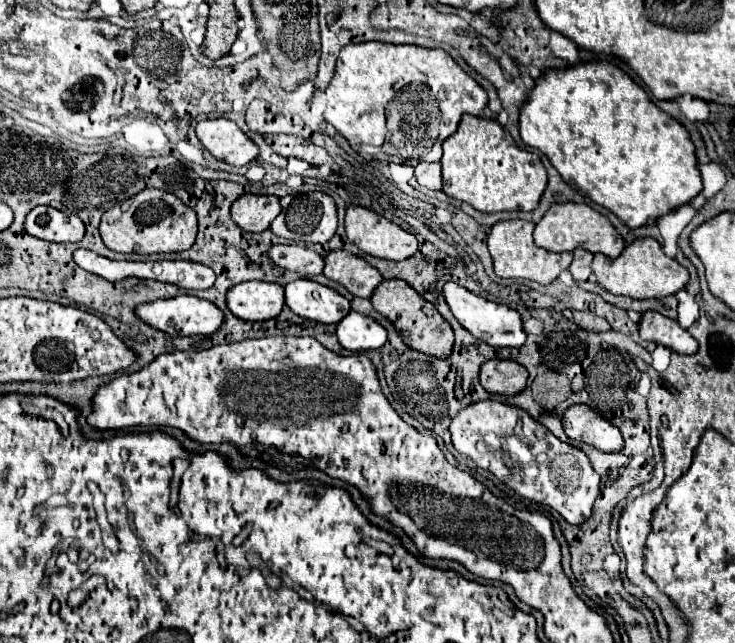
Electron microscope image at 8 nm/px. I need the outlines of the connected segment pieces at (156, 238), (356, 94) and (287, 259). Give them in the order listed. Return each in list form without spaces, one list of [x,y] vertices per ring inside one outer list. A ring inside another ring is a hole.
[[[147,188],[137,196],[119,202],[111,210],[107,210],[101,218],[99,232],[105,246],[115,252],[137,252],[137,254],[183,252],[189,250],[195,242],[197,216],[175,194]]]
[[[365,42],[365,44],[349,44],[337,56],[335,76],[329,82],[327,90],[327,110],[325,120],[347,138],[351,148],[361,150],[361,142],[369,142],[369,146],[377,146],[377,154],[373,158],[387,158],[389,162],[417,166],[419,162],[439,162],[441,160],[441,144],[447,136],[457,130],[457,124],[463,114],[481,116],[487,106],[485,90],[459,68],[459,64],[445,50],[431,50],[421,46],[395,46],[383,42]],[[387,104],[395,104],[395,118],[387,118]]]
[[[277,244],[269,248],[269,258],[273,260],[273,264],[285,268],[285,270],[293,270],[299,274],[321,274],[323,272],[323,258],[303,246],[291,244]]]

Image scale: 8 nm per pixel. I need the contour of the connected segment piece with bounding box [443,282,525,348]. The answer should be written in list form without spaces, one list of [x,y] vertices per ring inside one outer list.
[[[447,282],[443,286],[443,296],[447,306],[451,308],[453,316],[459,320],[459,324],[463,328],[467,328],[475,338],[487,342],[489,346],[521,346],[525,342],[525,332],[521,326],[521,316],[517,310],[503,306],[503,304],[495,304],[491,300],[485,300],[481,296],[475,296],[473,292],[469,292],[467,288],[455,284],[455,282]]]

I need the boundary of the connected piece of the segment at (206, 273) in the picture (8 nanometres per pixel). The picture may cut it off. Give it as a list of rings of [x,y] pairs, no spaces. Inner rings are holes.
[[[163,262],[163,282],[185,290],[207,290],[215,282],[215,272],[197,262]]]

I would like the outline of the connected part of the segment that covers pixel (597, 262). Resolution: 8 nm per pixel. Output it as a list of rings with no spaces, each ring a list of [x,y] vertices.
[[[651,236],[633,240],[629,246],[625,246],[621,256],[617,256],[617,258],[595,254],[595,258],[593,258],[593,274],[597,276],[597,282],[605,290],[609,290],[613,294],[637,298],[637,300],[663,298],[663,296],[675,294],[675,292],[683,290],[687,280],[689,280],[687,268],[683,268],[677,260],[667,258],[663,248],[659,246],[659,242],[655,238],[651,238]]]

